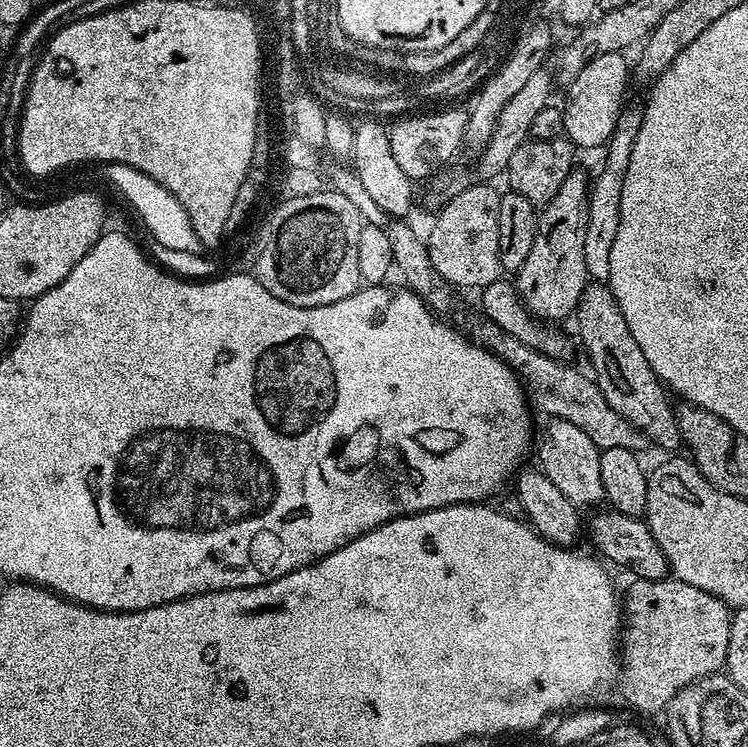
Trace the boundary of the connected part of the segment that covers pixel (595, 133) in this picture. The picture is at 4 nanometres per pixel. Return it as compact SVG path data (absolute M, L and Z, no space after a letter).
M622 52L614 54L598 54L586 66L582 66L582 74L567 85L568 101L562 104L564 114L563 135L569 136L580 148L603 149L608 139L614 134L618 114L626 107L624 95L628 92L628 76L630 80L630 60Z

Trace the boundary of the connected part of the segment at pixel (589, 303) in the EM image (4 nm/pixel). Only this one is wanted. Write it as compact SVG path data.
M592 282L587 285L577 302L575 320L580 327L584 352L592 363L591 375L606 402L610 402L610 406L614 406L614 410L618 410L618 414L622 414L622 418L633 424L651 443L653 440L660 448L679 449L682 441L674 404L668 401L669 389L654 374L650 362L646 362L642 346L634 342L634 334L630 334L630 325L622 314L622 306L618 306L607 283Z

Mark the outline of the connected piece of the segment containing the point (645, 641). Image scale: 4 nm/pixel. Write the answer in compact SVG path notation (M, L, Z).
M675 578L631 581L628 593L622 596L622 635L618 640L618 692L628 704L640 712L663 713L668 703L687 684L703 676L717 675L728 663L732 612L714 594L698 590Z

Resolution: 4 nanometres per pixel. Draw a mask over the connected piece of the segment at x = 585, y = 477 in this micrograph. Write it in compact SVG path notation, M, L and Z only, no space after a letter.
M553 417L545 421L542 438L537 441L539 469L550 478L550 482L562 491L576 507L596 504L605 499L600 473L601 449L573 423Z

